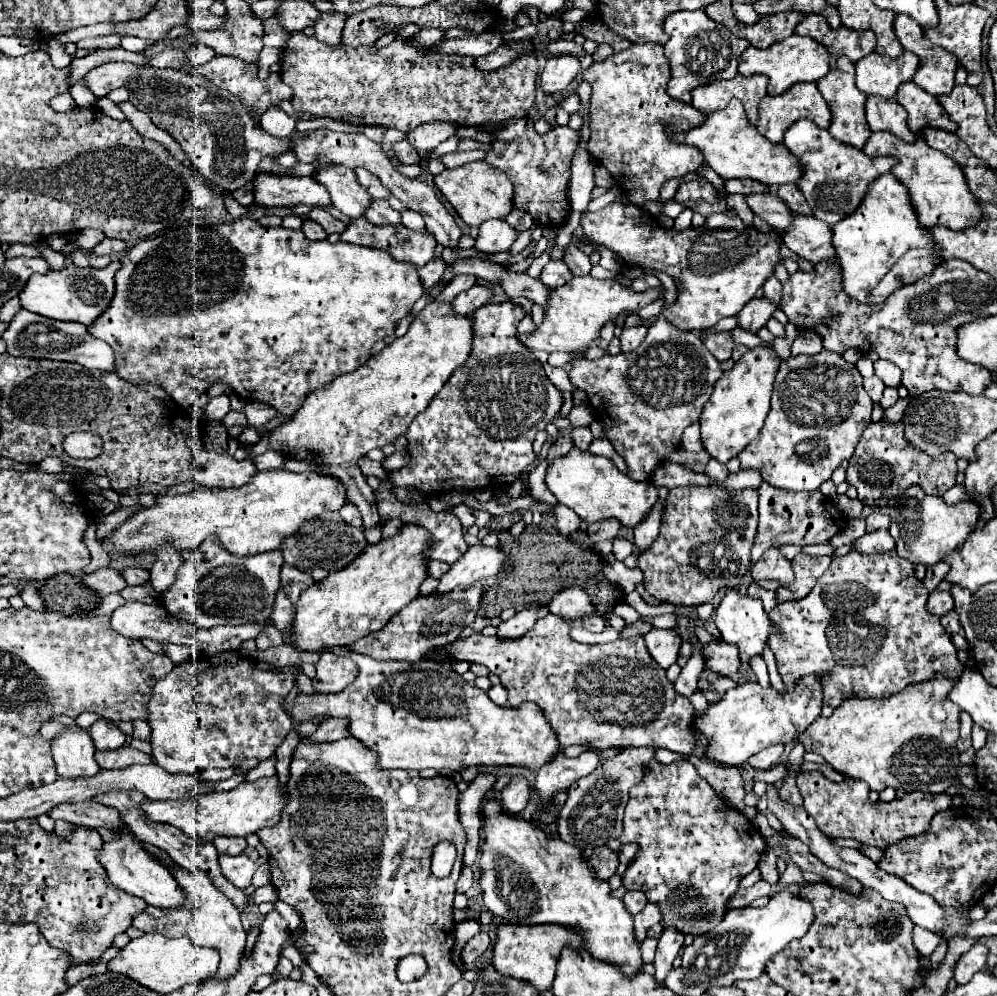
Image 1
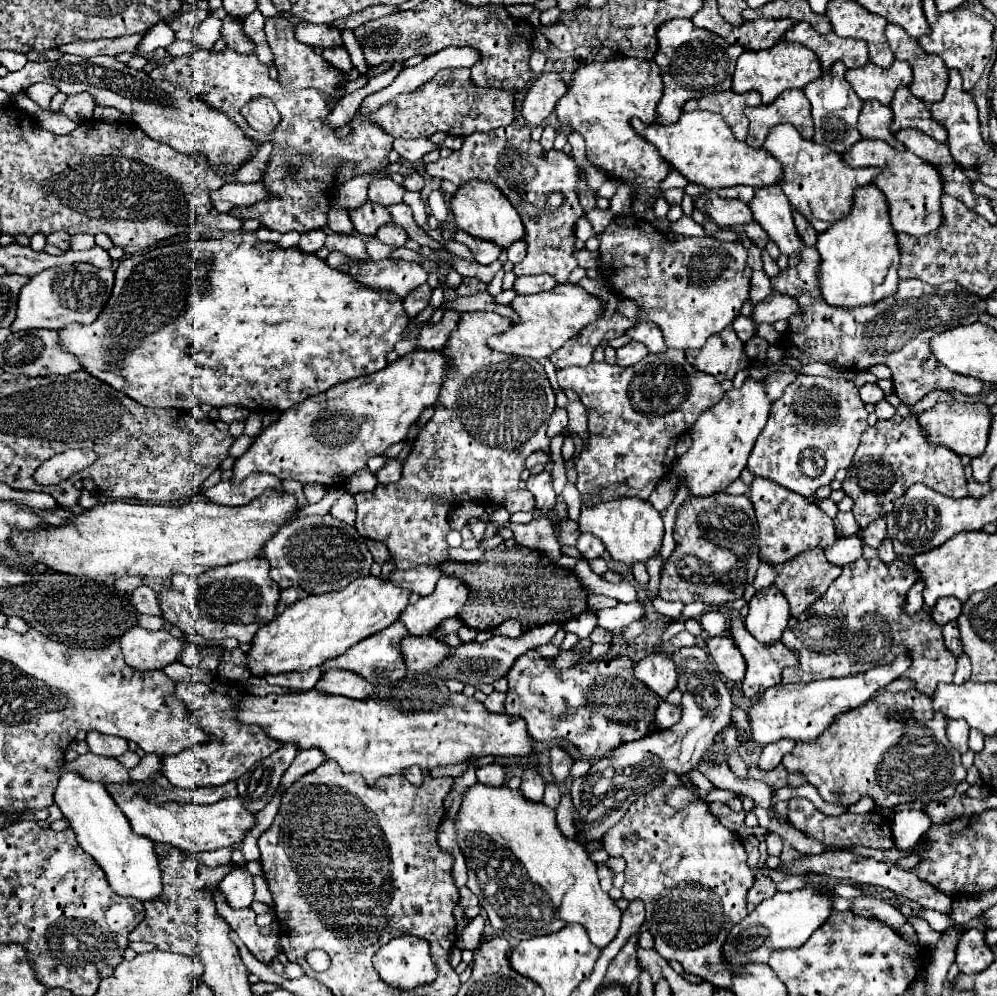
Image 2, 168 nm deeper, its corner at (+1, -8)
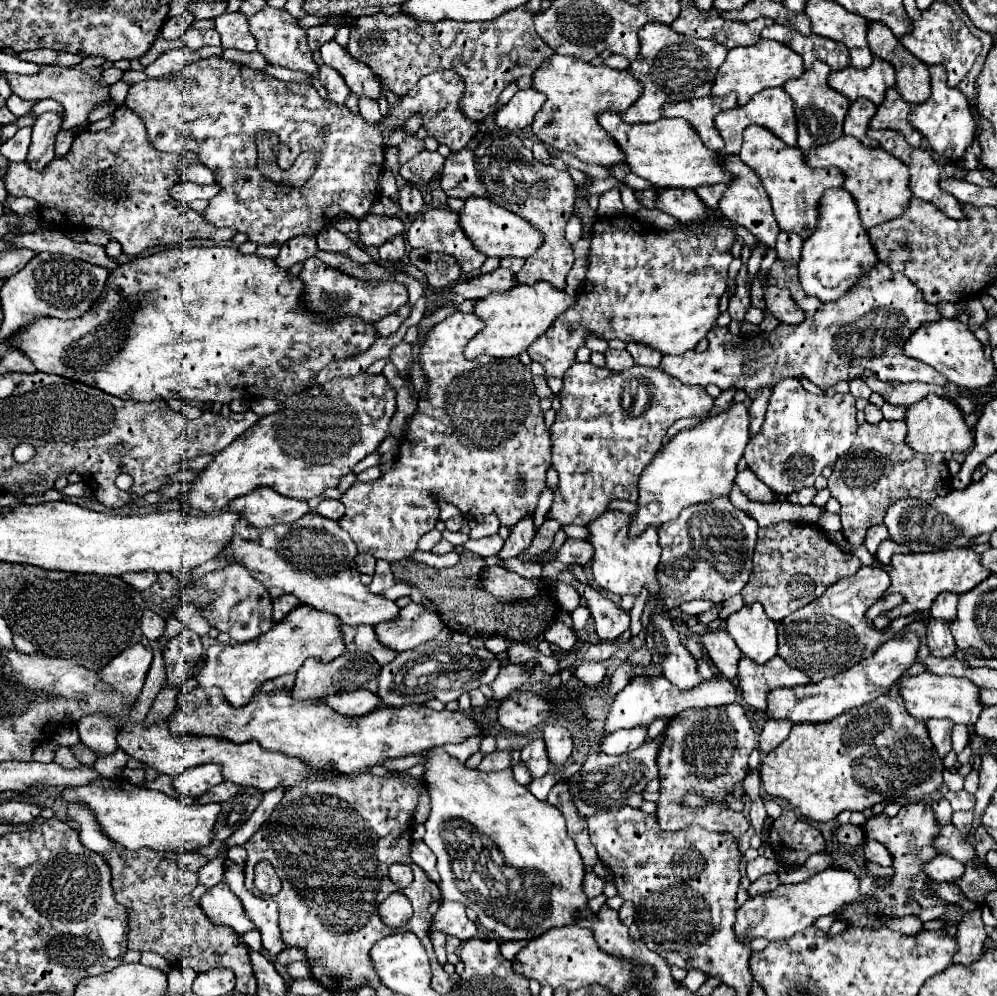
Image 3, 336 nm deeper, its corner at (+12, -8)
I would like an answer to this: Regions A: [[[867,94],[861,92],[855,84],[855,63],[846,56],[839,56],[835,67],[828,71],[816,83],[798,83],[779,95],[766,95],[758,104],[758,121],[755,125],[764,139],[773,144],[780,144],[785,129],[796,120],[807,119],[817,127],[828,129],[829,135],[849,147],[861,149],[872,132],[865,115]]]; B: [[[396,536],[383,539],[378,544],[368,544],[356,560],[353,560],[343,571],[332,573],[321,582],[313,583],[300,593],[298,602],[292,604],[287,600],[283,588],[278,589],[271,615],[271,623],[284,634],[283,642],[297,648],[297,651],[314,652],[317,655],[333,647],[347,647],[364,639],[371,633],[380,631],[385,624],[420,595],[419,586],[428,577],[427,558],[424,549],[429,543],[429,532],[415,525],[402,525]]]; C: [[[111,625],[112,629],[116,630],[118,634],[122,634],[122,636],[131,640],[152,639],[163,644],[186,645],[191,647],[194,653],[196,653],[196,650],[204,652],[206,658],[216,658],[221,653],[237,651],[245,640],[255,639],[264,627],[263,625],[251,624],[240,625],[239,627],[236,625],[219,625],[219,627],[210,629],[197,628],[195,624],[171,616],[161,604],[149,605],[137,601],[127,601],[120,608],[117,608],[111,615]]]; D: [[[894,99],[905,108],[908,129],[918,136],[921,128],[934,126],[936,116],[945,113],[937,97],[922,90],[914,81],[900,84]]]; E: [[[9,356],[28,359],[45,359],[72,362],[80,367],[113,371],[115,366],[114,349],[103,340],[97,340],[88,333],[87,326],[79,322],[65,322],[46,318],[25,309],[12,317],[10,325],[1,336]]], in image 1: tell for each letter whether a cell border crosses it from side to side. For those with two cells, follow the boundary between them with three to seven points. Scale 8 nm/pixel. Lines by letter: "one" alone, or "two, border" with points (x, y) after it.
A: two, border (815, 83), (830, 112), (827, 128)
B: two, border (294, 604), (289, 632), (284, 635)
C: one
D: one
E: one

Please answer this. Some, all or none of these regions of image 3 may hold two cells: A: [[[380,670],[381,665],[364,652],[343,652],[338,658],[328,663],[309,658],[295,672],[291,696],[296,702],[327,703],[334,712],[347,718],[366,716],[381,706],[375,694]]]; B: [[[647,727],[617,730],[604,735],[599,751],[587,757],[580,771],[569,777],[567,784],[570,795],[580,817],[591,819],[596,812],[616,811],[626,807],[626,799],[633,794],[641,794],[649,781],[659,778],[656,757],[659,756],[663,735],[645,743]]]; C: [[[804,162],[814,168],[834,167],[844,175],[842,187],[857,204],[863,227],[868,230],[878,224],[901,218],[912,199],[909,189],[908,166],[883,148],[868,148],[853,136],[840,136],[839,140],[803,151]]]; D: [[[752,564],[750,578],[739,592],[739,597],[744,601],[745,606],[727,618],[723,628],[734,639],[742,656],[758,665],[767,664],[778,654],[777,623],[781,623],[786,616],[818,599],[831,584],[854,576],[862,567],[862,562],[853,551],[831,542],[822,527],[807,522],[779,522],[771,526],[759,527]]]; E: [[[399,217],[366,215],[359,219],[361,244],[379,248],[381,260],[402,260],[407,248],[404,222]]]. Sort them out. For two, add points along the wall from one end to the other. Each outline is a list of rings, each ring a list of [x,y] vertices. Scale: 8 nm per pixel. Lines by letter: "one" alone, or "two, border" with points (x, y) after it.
A: two, border (374, 693), (362, 688), (340, 691), (330, 695), (325, 700), (326, 702)
B: two, border (644, 743), (634, 750), (620, 755), (610, 755), (601, 750), (599, 751)
C: one
D: two, border (745, 606), (757, 601), (767, 617), (776, 623)
E: two, border (404, 235), (398, 234), (393, 236), (382, 243), (379, 249)

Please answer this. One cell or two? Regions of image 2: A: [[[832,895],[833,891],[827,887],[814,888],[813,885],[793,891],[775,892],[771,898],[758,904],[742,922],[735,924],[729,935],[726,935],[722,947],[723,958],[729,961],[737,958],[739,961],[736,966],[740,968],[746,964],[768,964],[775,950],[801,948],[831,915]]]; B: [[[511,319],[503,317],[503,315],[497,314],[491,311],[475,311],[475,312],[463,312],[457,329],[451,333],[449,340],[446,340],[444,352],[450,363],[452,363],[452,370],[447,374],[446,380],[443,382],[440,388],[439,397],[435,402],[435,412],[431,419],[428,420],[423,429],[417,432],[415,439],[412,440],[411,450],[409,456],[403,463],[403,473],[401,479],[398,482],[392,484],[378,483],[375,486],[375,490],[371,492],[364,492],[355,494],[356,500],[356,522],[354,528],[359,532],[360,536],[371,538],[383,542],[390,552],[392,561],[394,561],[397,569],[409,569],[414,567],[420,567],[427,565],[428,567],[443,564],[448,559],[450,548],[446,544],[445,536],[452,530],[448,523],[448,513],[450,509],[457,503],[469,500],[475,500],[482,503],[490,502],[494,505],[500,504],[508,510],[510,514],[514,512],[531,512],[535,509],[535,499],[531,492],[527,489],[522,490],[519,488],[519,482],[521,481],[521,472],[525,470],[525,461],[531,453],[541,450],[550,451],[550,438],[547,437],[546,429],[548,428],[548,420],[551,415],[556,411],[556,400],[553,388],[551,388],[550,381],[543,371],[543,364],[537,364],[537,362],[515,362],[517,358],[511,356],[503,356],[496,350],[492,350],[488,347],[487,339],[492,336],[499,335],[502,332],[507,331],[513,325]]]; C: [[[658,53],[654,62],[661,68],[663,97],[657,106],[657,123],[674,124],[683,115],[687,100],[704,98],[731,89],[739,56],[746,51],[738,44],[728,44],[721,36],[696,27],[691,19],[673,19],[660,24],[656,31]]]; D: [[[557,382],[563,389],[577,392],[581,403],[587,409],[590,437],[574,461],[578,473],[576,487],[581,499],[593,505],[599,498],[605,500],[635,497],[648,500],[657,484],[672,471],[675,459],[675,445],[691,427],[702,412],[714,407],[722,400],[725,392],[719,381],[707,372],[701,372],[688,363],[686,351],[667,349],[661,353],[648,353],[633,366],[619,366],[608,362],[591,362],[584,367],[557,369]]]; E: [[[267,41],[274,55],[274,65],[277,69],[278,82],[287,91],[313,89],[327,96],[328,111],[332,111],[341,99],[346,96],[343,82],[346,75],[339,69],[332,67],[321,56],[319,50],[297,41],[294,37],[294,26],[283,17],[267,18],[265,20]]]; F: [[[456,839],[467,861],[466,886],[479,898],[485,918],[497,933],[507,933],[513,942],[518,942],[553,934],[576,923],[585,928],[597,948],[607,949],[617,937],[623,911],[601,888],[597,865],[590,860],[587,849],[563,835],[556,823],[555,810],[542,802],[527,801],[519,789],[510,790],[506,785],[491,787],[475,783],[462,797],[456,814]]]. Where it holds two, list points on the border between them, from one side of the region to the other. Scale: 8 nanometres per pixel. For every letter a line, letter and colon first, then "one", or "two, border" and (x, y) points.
A: one
B: one
C: one
D: one
E: one
F: one

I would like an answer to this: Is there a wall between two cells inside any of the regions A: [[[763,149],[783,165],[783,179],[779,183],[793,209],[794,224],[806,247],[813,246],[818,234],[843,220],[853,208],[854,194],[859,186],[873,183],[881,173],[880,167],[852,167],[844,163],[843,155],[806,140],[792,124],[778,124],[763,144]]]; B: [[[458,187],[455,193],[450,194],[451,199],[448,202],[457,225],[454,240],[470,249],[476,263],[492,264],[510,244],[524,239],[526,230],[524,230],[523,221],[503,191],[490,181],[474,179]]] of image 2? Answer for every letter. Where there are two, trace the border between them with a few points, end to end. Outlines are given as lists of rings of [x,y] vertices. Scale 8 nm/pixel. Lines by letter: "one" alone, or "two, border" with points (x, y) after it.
A: two, border (793, 210), (797, 210), (818, 233)
B: two, border (456, 229), (458, 228), (480, 238), (493, 240), (505, 249)

